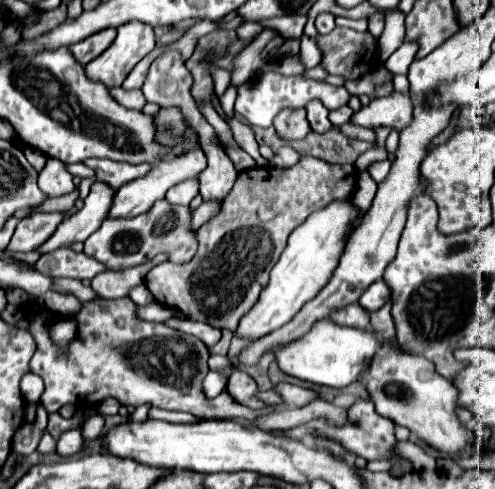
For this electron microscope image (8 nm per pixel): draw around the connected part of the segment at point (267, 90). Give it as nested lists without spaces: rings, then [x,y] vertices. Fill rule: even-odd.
[[[263,72],[257,78],[257,84],[253,86],[239,86],[239,94],[237,94],[237,102],[235,102],[235,110],[251,124],[251,126],[271,126],[273,118],[277,116],[277,112],[281,112],[283,108],[305,108],[305,104],[313,98],[319,98],[323,102],[325,108],[335,110],[341,108],[349,102],[351,94],[343,88],[343,86],[331,86],[325,82],[317,82],[317,80],[309,80],[309,78],[285,78],[281,74],[273,74],[273,72]]]

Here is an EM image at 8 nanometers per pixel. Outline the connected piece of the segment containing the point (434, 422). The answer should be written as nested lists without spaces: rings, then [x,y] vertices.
[[[381,342],[377,354],[373,356],[373,364],[361,372],[359,382],[365,384],[375,410],[381,416],[391,418],[395,424],[407,426],[417,438],[437,450],[457,454],[477,440],[475,434],[469,428],[463,428],[455,416],[457,390],[447,378],[437,374],[435,364],[423,356],[407,354],[399,346]]]

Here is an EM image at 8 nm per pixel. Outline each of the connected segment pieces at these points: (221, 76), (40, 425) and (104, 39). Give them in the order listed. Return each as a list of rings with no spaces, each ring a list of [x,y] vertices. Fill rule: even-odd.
[[[213,65],[210,74],[214,84],[214,91],[220,97],[228,88],[231,81],[231,73],[225,69]]]
[[[39,406],[37,410],[37,420],[35,422],[23,422],[15,434],[13,434],[13,440],[11,440],[11,450],[15,454],[31,454],[37,450],[39,446],[39,440],[43,436],[43,430],[47,426],[47,412],[43,406]]]
[[[105,28],[105,30],[97,32],[97,34],[93,34],[93,36],[85,38],[85,40],[81,40],[81,42],[73,44],[71,52],[73,52],[75,60],[81,66],[85,66],[93,58],[97,58],[99,54],[103,54],[111,46],[111,42],[115,40],[115,36],[117,36],[117,28]]]

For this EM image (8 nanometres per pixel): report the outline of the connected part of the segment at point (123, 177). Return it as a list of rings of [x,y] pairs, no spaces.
[[[89,158],[83,164],[87,164],[89,168],[95,170],[97,180],[111,184],[115,190],[121,188],[123,184],[143,176],[151,168],[149,164],[129,164],[129,162],[109,160],[109,158]]]

